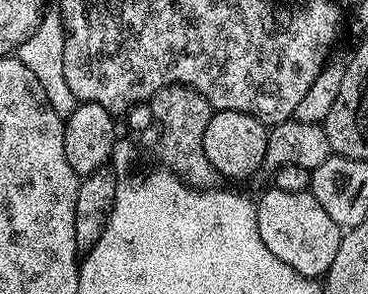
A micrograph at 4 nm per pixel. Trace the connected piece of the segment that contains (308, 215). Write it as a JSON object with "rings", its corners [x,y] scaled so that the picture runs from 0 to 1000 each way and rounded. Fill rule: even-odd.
{"rings":[[[731,633],[693,697],[701,796],[712,796],[712,823],[723,823],[734,864],[766,878],[777,905],[823,939],[870,946],[889,932],[897,891],[908,891],[908,864],[918,864],[929,779],[897,745],[886,714],[875,714],[864,673],[853,673],[845,650],[791,653]]]}

